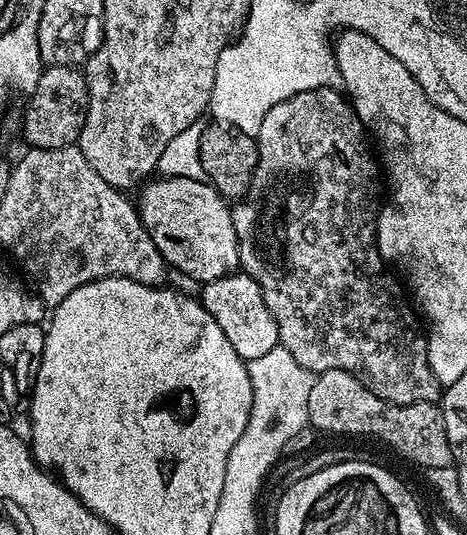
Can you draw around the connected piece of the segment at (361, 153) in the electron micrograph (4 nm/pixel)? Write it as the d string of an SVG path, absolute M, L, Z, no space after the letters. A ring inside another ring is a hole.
M320 87L319 89L311 89L310 91L304 91L299 93L295 97L287 97L287 101L279 101L279 105L275 105L267 113L267 117L263 117L263 125L259 125L259 133L255 136L257 141L257 161L258 168L256 176L253 180L253 184L249 187L249 191L245 194L245 198L234 202L231 210L233 213L233 224L235 225L235 233L237 234L237 248L241 254L240 266L243 268L244 274L252 277L253 280L259 285L259 289L263 293L263 301L267 301L267 309L271 309L271 317L275 317L275 325L277 326L277 338L280 346L287 349L287 353L291 353L291 357L295 357L295 361L299 361L299 365L303 365L303 369L312 371L314 373L320 373L323 371L330 371L331 369L343 369L347 373L351 373L356 379L361 382L364 387L371 389L371 393L375 393L381 399L386 399L389 403L398 403L399 405L411 405L412 403L432 403L436 404L440 400L443 394L443 388L438 383L435 373L431 373L431 365L427 361L427 349L429 344L426 336L417 328L418 316L415 314L414 308L411 306L410 300L404 299L401 296L402 284L392 279L385 270L387 270L387 264L380 255L377 254L377 248L375 246L375 224L377 222L377 212L379 210L379 202L377 203L377 171L379 175L379 163L373 155L369 152L369 147L365 144L367 140L367 132L361 123L361 118L358 117L357 112L353 110L352 103L349 102L348 98L340 90L334 89L333 87Z

